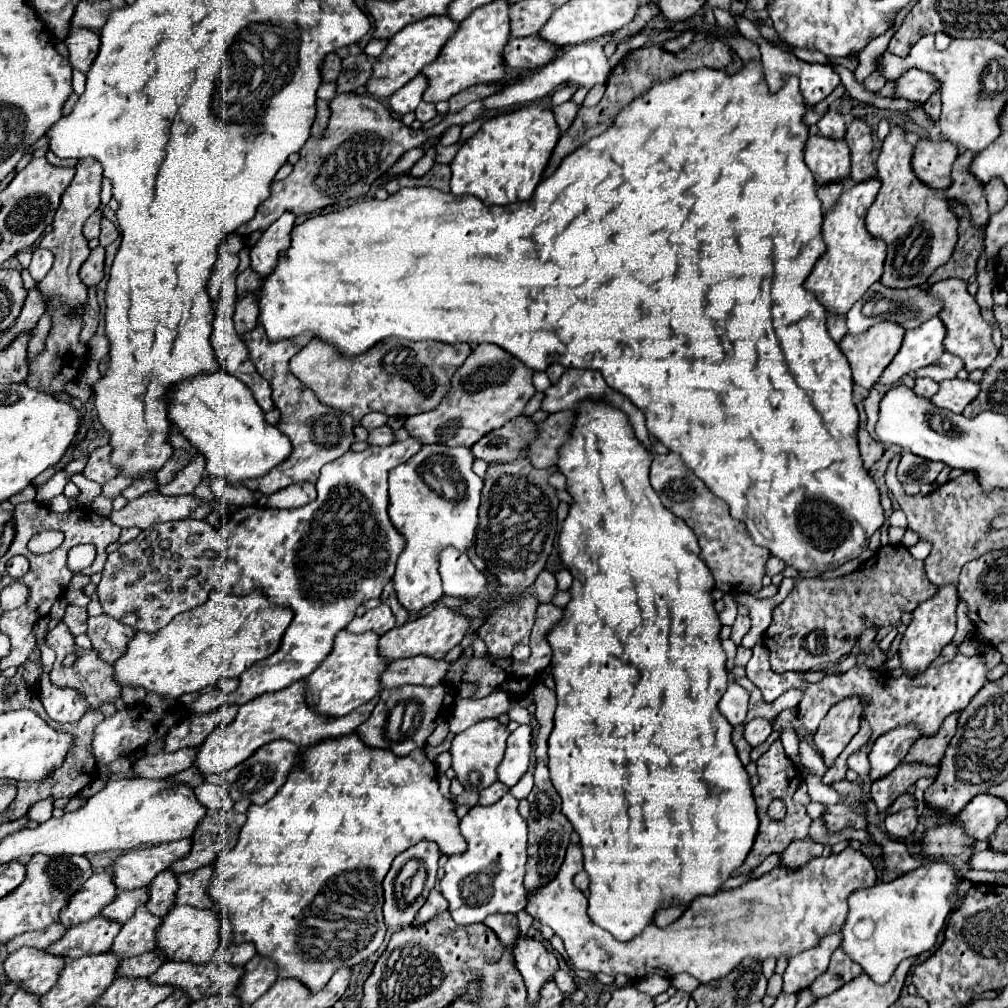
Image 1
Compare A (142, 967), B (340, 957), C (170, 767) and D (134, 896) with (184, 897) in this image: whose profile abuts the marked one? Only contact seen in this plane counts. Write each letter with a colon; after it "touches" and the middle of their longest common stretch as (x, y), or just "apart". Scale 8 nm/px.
A: apart
B: touches (209, 885)
C: apart
D: apart

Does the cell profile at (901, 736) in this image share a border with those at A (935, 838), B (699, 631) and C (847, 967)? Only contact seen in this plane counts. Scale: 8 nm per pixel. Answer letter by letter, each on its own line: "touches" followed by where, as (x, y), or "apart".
A: apart
B: apart
C: apart

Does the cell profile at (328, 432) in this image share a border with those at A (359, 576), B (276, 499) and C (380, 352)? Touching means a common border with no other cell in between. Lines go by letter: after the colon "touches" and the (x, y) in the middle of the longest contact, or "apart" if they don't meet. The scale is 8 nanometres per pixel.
A: touches (328, 462)
B: touches (290, 484)
C: touches (312, 390)

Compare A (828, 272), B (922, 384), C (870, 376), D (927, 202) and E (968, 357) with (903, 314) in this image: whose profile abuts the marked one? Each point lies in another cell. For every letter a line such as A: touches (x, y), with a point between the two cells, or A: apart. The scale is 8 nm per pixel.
A: touches (861, 297)
B: apart
C: touches (879, 323)
D: touches (897, 288)
E: touches (937, 299)

